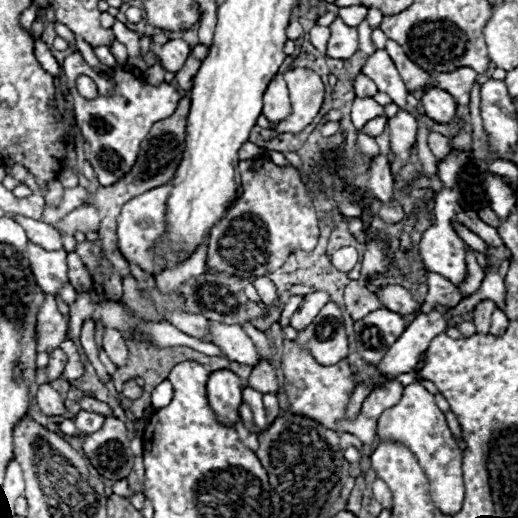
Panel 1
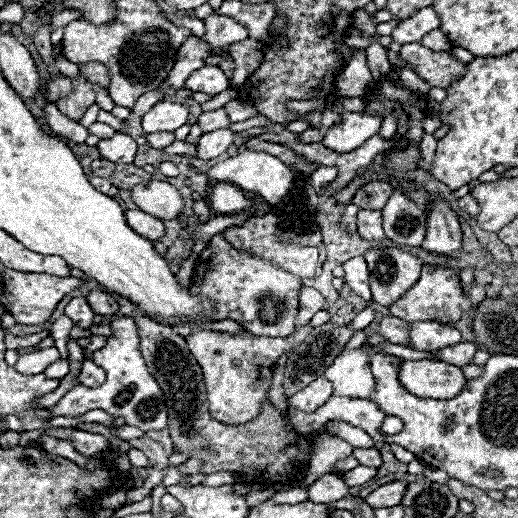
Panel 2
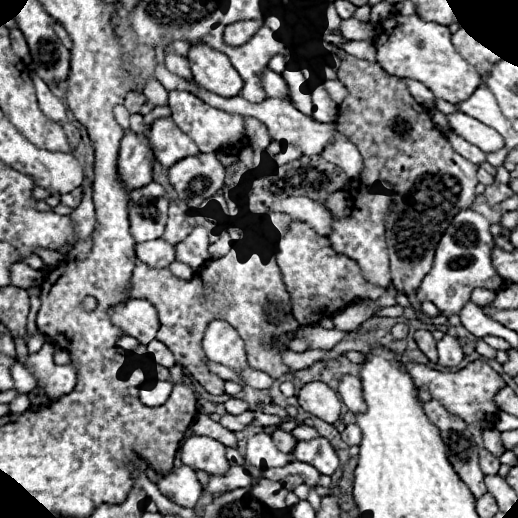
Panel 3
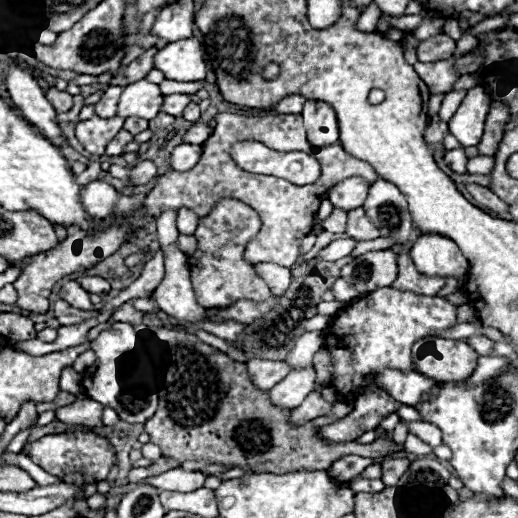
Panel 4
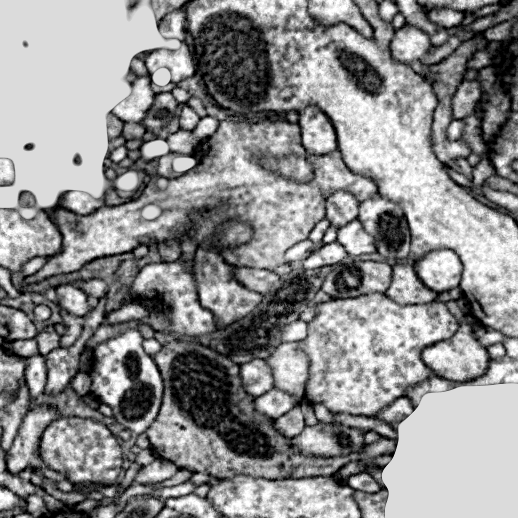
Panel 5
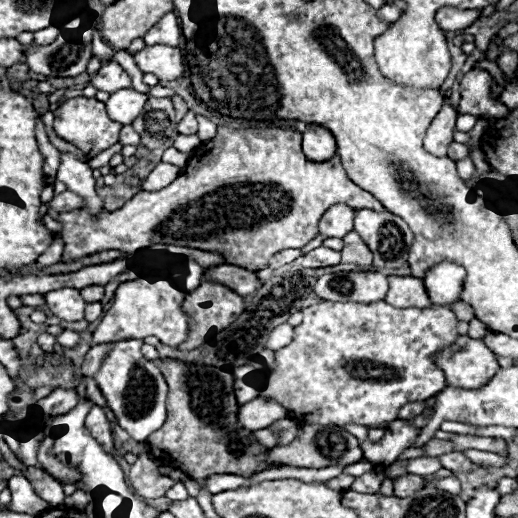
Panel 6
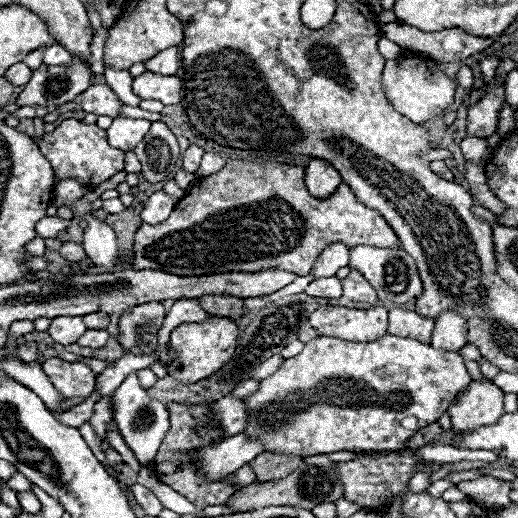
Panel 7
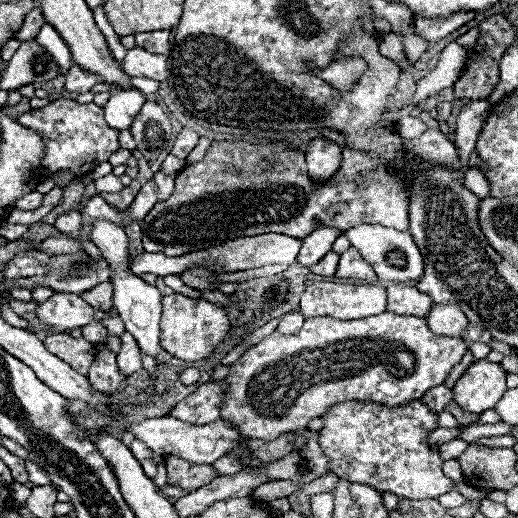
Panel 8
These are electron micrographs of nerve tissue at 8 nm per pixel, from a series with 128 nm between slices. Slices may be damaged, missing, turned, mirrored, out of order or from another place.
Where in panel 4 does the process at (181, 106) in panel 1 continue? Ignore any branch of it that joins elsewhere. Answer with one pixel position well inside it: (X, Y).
(209, 411)

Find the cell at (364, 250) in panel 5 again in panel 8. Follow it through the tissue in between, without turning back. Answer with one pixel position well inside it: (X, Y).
(351, 265)

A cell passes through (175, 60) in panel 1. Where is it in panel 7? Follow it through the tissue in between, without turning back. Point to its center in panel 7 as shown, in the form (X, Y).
(65, 331)

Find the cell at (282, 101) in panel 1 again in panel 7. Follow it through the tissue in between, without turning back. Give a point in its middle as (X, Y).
(50, 228)

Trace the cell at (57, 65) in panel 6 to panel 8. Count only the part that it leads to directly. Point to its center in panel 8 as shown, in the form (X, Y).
(31, 63)

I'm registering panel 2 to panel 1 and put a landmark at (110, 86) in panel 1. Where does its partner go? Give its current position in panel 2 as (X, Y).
(85, 378)

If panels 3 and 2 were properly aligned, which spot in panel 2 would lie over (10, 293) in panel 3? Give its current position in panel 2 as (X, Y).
(458, 80)

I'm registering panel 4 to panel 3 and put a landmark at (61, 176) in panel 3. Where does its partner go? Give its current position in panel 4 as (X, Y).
(480, 174)

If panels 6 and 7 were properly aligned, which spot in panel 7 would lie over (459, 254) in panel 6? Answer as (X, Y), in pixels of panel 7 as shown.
(462, 284)

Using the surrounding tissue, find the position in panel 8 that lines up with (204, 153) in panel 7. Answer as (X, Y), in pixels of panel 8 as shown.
(199, 127)

